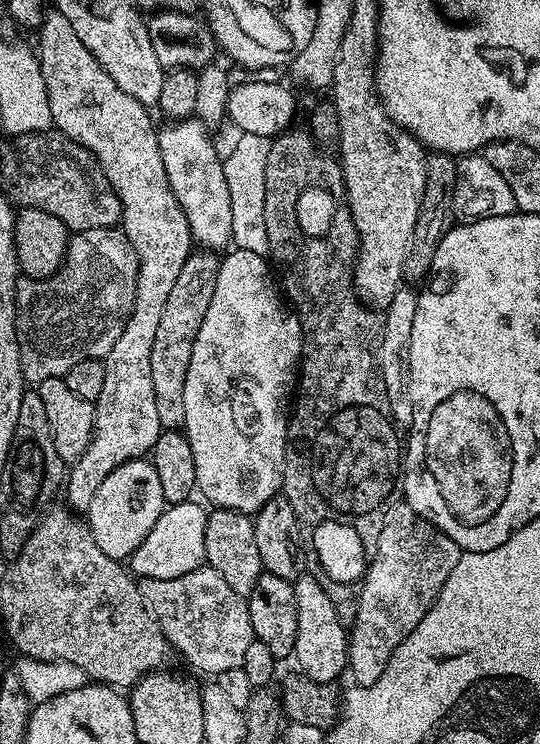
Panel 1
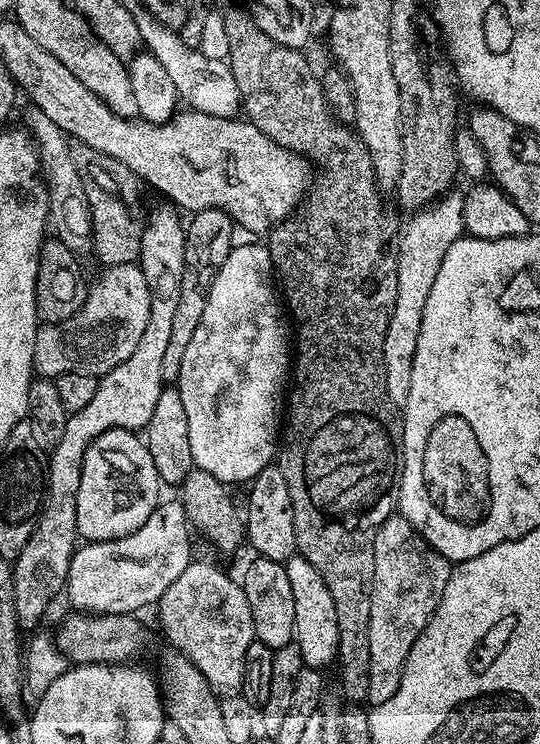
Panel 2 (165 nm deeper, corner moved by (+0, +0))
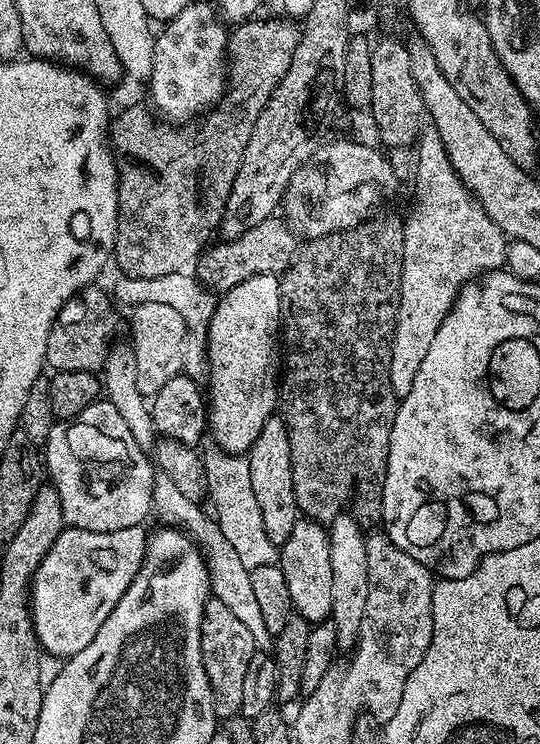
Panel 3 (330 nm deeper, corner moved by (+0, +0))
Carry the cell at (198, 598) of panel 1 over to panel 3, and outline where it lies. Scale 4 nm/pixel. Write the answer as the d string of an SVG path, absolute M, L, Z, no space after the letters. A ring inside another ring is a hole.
M210 598L202 614L202 666L212 687L217 717L231 718L239 713L242 690L246 687L246 666L257 650L250 630L246 630L241 620L227 606L222 606L222 602Z

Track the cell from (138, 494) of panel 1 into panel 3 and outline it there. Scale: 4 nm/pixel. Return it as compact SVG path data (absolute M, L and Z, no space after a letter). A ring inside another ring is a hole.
M106 398L95 400L93 404L86 406L86 410L82 410L82 414L78 414L73 420L53 423L50 434L42 445L42 464L47 479L58 494L58 502L62 504L67 527L91 532L138 528L152 512L153 465L138 442L134 442L134 434L130 434L130 426L126 426L122 414L118 414L116 407Z

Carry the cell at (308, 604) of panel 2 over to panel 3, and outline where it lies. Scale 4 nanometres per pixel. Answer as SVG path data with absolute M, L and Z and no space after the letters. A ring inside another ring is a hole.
M301 518L297 520L290 538L279 545L278 563L286 574L286 587L290 590L290 602L295 615L309 624L321 624L331 617L332 572L330 570L330 542L327 527L321 521Z

